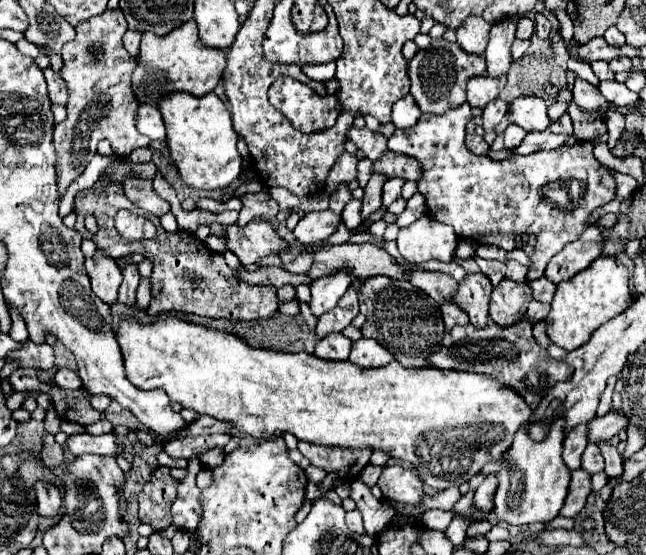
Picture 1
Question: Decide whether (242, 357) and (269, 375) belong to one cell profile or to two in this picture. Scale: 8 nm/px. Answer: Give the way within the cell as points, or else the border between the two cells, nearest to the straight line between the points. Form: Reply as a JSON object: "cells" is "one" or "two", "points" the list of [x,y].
{"cells":"one","points":[[256,365]]}

